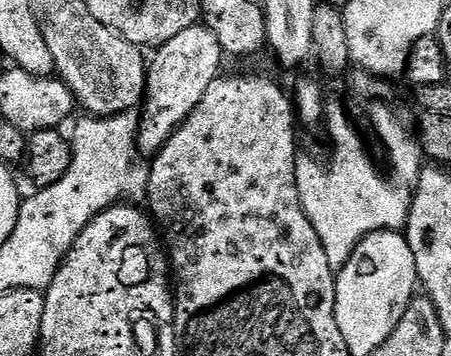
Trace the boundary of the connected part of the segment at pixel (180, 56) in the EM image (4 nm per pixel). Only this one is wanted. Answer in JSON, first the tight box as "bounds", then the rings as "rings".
{"bounds":[137,25,223,157],"rings":[[[198,25],[183,29],[179,37],[171,37],[171,41],[156,48],[152,55],[147,63],[145,98],[137,124],[137,146],[145,157],[156,155],[187,121],[199,101],[203,101],[207,89],[222,74],[223,50],[213,30],[207,25]]]}

